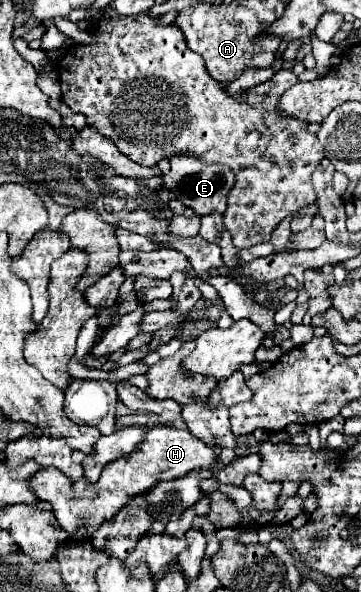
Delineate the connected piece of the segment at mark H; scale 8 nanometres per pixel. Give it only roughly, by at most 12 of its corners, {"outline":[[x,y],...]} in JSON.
{"outline":[[157,425],[97,483],[43,467],[31,489],[71,537],[159,481],[213,469],[215,449]]}

